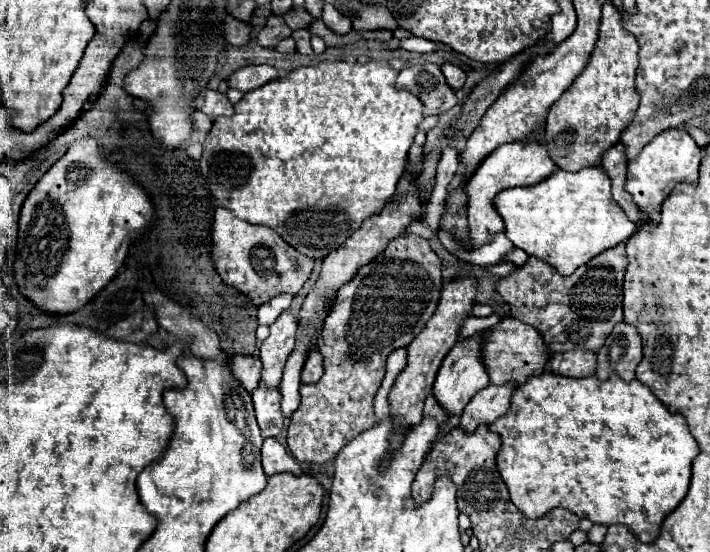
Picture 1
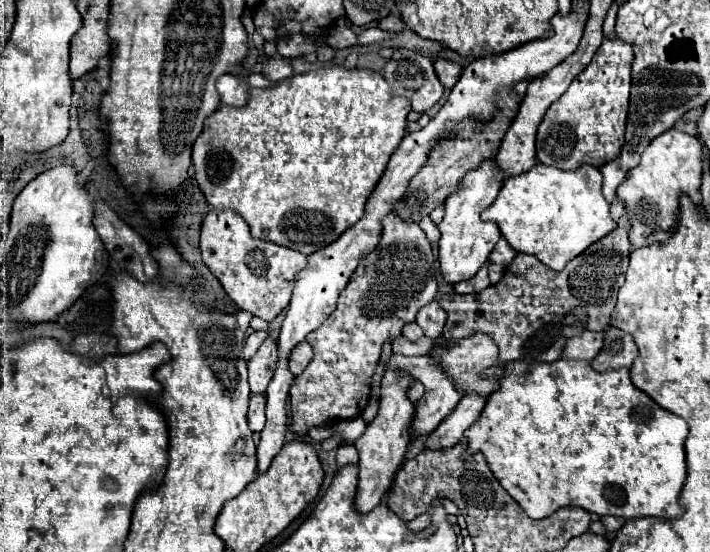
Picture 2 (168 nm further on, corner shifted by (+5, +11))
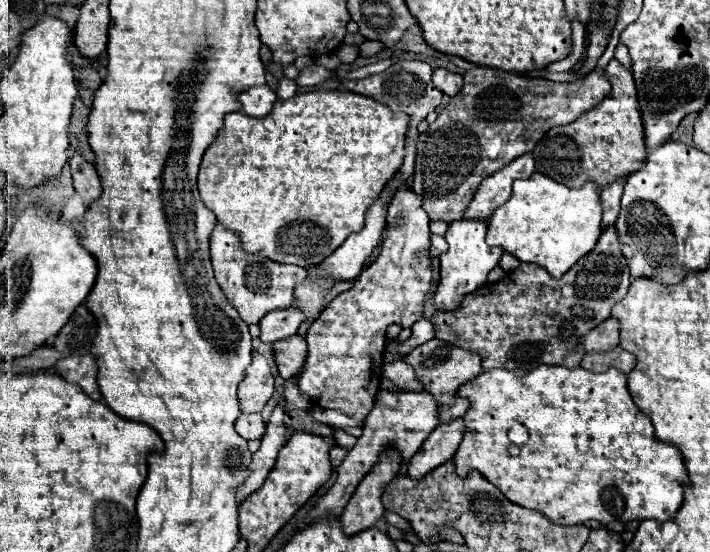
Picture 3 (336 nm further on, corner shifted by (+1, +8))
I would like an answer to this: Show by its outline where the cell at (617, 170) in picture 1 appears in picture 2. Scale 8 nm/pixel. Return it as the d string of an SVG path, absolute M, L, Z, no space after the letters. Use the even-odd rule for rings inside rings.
M617 199L611 205L611 217L617 217L617 227L593 243L589 249L585 249L581 255L571 259L563 271L553 271L547 265L543 265L539 259L533 255L523 255L517 253L513 263L505 269L505 275L499 283L489 285L485 291L477 295L459 295L455 291L447 293L441 297L439 305L447 313L447 323L445 323L445 335L443 337L471 337L471 333L483 331L493 337L493 341L499 347L499 363L509 363L509 361L523 361L523 363L551 363L561 357L563 347L569 337L583 333L585 329L589 331L605 331L609 327L609 317L615 309L617 303L617 291L625 281L625 271L629 265L629 253L631 253L631 243L629 243L629 221L627 213L623 211L623 203Z

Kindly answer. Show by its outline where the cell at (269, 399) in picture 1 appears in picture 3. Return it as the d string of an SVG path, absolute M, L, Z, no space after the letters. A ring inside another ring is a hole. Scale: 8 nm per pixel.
M253 412L253 414L241 414L237 424L235 424L237 432L245 438L245 440L253 440L253 438L261 438L263 432L265 432L265 422L261 418L259 412Z

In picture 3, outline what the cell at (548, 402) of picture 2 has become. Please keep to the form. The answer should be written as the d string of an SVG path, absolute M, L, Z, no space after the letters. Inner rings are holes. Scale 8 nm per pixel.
M539 366L531 372L524 369L505 370L494 368L481 372L479 376L475 376L475 380L469 380L467 384L463 384L463 388L459 388L461 396L467 396L471 400L471 408L465 412L465 434L463 440L457 448L455 458L455 470L459 476L467 476L471 470L479 470L487 480L491 480L491 484L495 484L505 498L509 498L511 502L537 510L543 516L547 516L547 520L551 520L553 524L583 524L587 520L597 520L603 526L611 524L611 522L631 522L631 520L657 520L657 522L665 522L671 520L679 508L683 506L685 500L685 488L689 486L687 482L687 470L683 464L683 456L679 452L679 448L675 444L667 444L655 438L653 432L653 424L651 420L647 420L647 416L635 406L629 390L627 390L627 376L623 372L619 372L617 368L609 368L603 374L595 374L589 372L585 368L563 368L563 366ZM519 422L527 428L529 432L529 442L522 446L517 446L509 442L509 428Z

